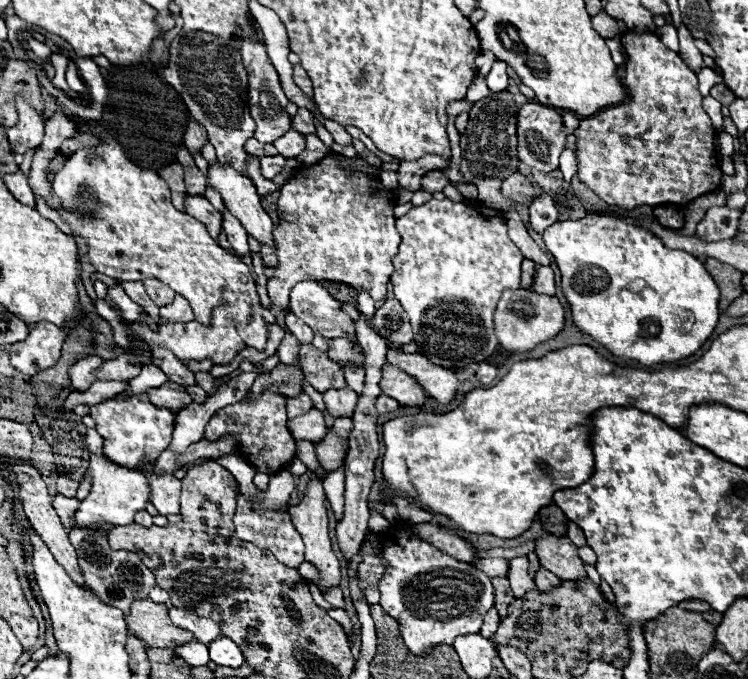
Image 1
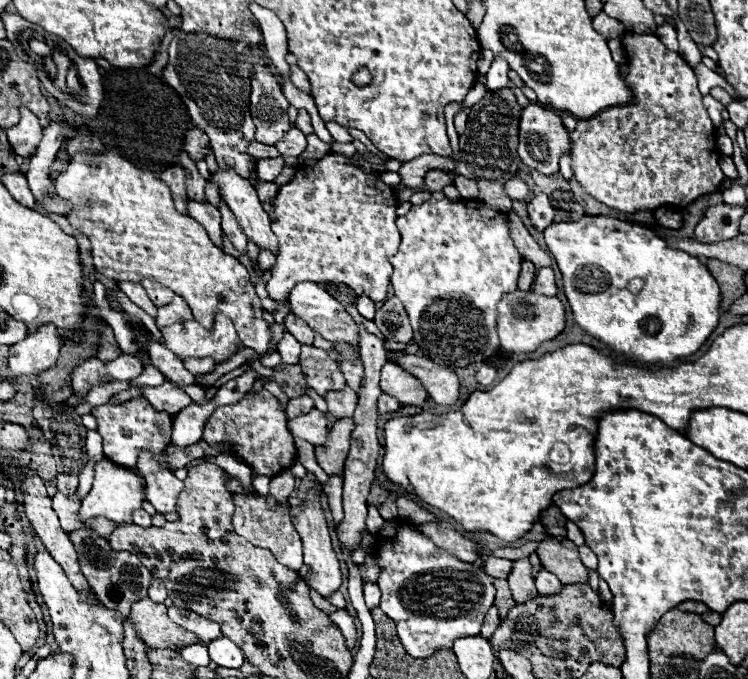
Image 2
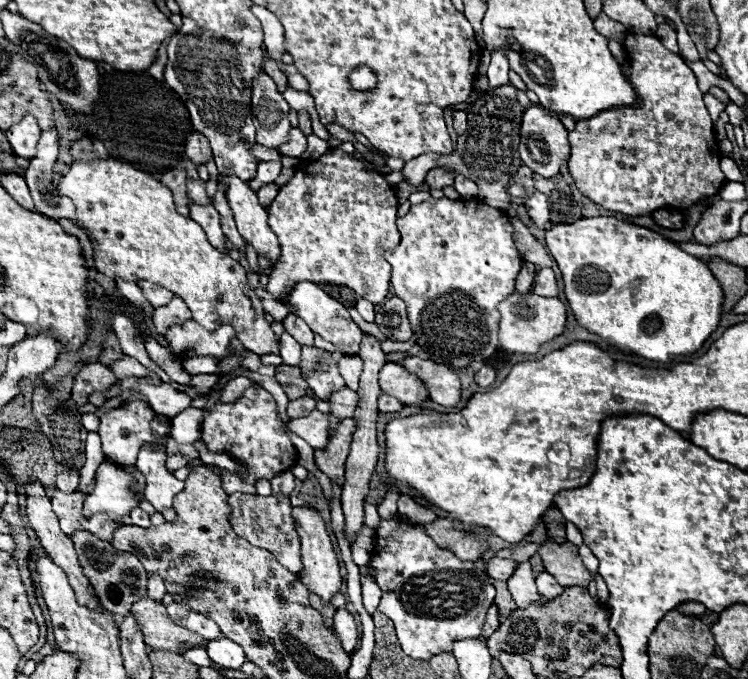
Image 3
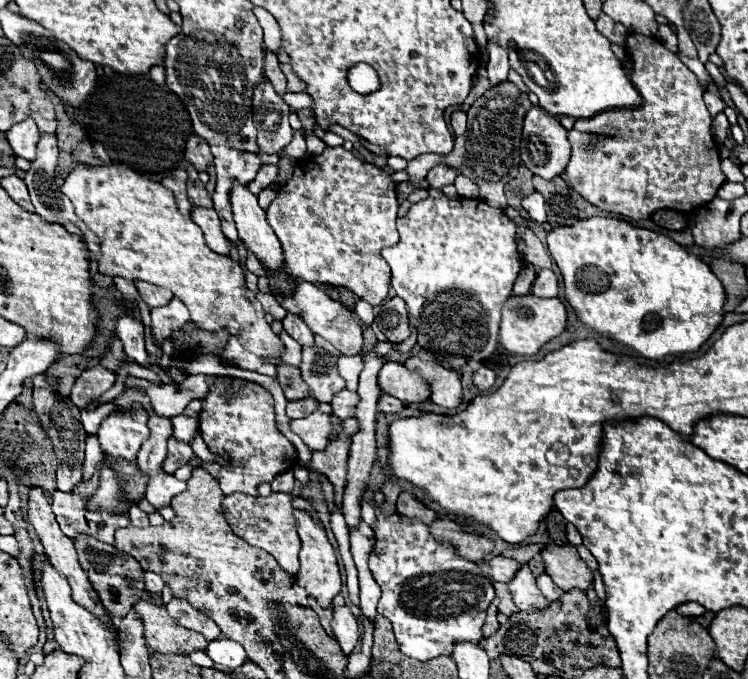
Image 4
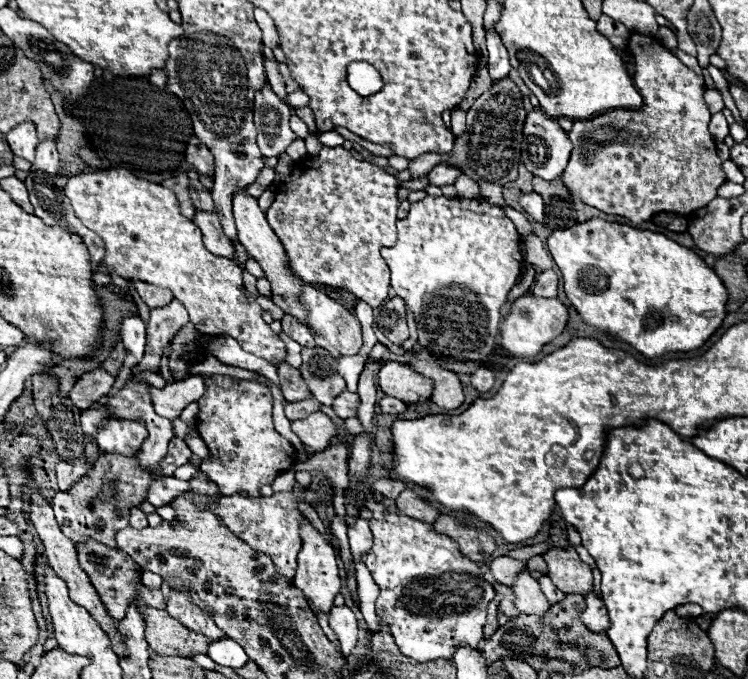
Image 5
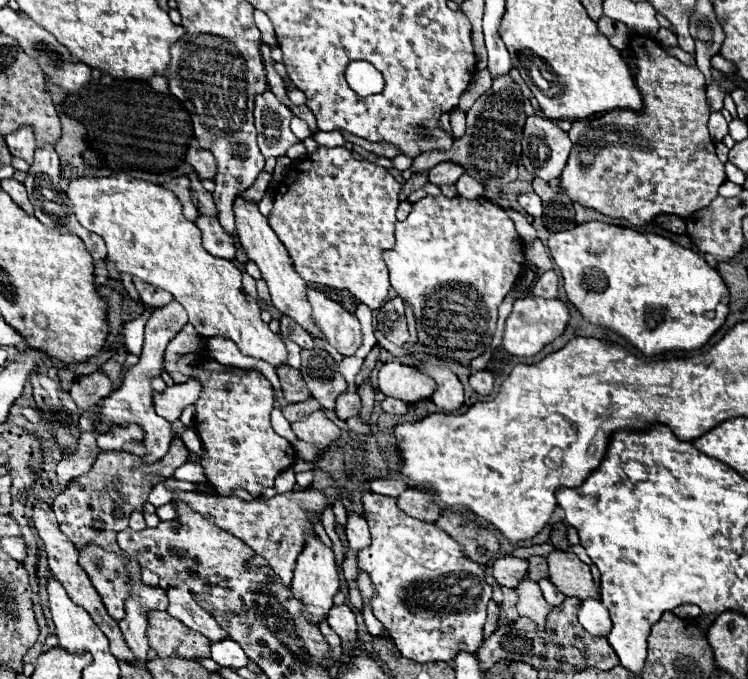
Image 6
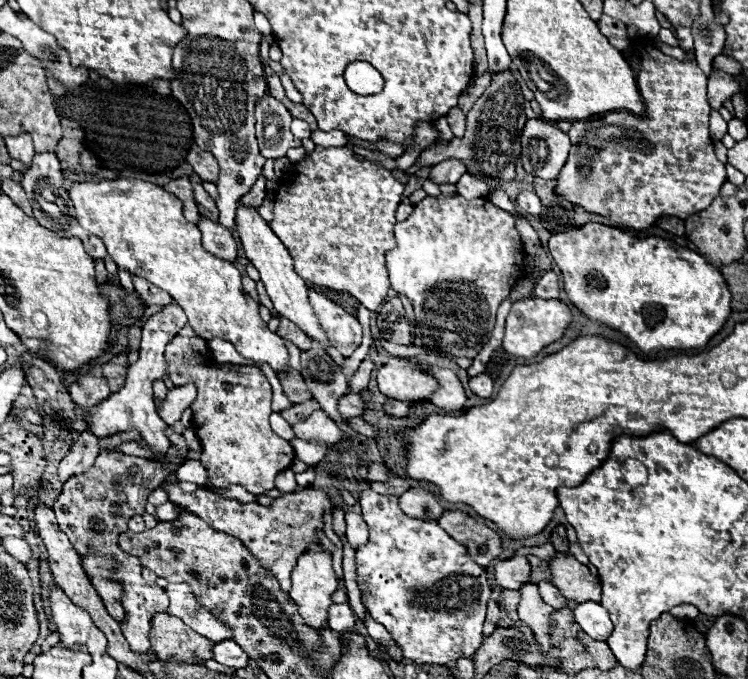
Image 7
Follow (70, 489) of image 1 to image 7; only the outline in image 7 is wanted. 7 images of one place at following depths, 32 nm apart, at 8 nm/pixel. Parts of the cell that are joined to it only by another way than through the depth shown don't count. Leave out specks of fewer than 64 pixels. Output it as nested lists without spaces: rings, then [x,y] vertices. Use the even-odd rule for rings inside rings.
[[[88,432],[80,434],[80,438],[72,444],[70,452],[64,456],[64,460],[58,466],[60,480],[68,480],[68,476],[86,472],[94,464],[96,456],[100,452],[102,452],[102,448],[94,434],[88,434]]]

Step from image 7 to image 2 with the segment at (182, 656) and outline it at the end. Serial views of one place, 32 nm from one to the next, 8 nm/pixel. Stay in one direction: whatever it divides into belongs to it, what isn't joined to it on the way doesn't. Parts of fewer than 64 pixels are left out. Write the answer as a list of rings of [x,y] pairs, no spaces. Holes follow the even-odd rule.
[[[150,598],[138,600],[132,604],[130,618],[134,622],[136,632],[152,650],[182,650],[190,644],[202,644],[194,632],[186,632],[186,628],[178,628],[166,614],[166,606],[152,602]]]

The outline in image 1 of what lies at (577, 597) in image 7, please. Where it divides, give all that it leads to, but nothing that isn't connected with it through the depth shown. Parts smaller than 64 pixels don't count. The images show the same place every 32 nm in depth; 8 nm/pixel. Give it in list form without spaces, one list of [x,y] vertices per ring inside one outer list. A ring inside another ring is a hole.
[[[540,538],[536,540],[536,554],[542,568],[554,572],[560,580],[582,580],[586,578],[586,568],[578,558],[578,546],[564,538]]]

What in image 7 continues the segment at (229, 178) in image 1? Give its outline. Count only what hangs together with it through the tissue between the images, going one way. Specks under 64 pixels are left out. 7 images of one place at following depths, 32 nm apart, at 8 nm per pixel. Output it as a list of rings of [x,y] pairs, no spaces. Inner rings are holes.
[[[238,204],[238,212],[236,212],[236,230],[238,236],[242,240],[242,248],[246,252],[246,258],[250,260],[250,264],[256,266],[256,270],[260,272],[260,280],[266,286],[266,292],[270,296],[270,300],[274,302],[274,310],[280,316],[286,316],[288,320],[292,320],[298,328],[302,328],[302,332],[306,332],[306,336],[310,336],[314,342],[322,344],[324,348],[328,348],[328,336],[322,330],[322,326],[318,324],[318,318],[314,316],[314,310],[310,308],[308,302],[308,288],[304,284],[304,280],[294,272],[292,268],[292,258],[288,254],[288,250],[284,248],[284,244],[276,238],[276,234],[270,230],[270,226],[260,218],[258,210],[248,208],[248,206],[240,206]]]

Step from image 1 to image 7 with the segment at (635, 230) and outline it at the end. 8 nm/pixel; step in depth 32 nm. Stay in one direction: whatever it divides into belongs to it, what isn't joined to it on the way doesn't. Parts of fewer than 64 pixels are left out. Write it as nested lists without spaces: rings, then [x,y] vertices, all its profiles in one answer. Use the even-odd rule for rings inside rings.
[[[592,222],[564,234],[554,234],[548,240],[548,250],[562,270],[568,298],[590,320],[626,334],[644,352],[658,352],[662,348],[702,348],[724,328],[732,314],[732,294],[720,270],[706,262],[704,256],[672,244],[674,242],[656,236],[640,238],[636,232]]]

